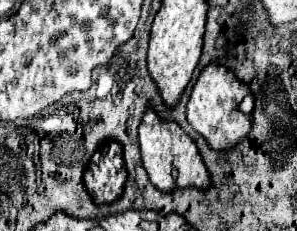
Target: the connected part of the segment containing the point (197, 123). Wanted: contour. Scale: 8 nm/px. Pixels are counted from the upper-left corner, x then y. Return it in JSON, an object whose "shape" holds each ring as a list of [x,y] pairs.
{"shape":[[[210,64],[208,68],[202,70],[198,82],[192,88],[190,100],[188,100],[188,110],[186,118],[190,126],[206,140],[206,144],[216,150],[232,150],[236,144],[244,140],[244,136],[250,136],[252,130],[252,118],[244,116],[236,110],[238,102],[248,94],[248,86],[242,84],[230,70],[218,64]]]}

